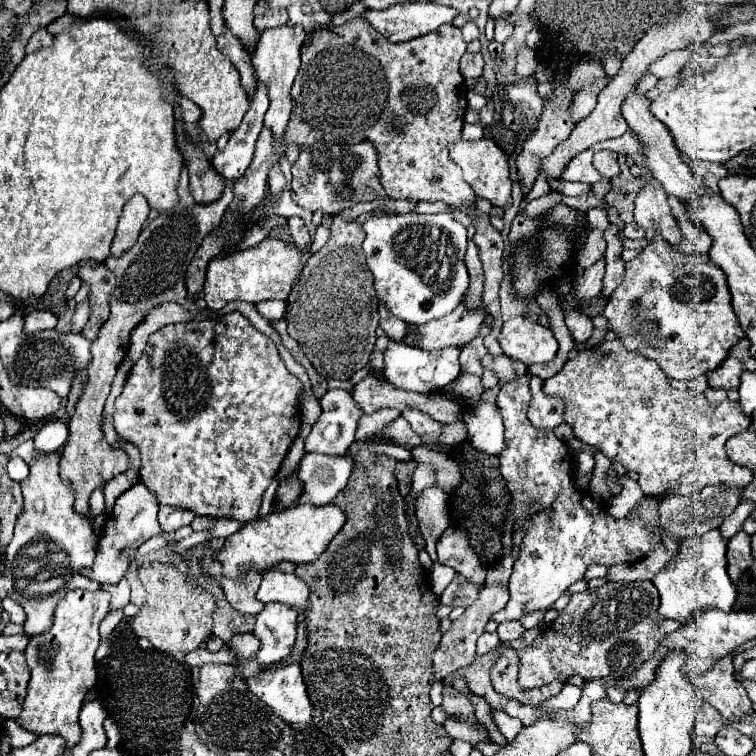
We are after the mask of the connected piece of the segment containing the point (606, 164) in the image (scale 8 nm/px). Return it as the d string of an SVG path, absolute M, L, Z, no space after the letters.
M602 149L594 153L594 167L606 177L606 179L614 179L620 173L618 167L618 155L614 151Z

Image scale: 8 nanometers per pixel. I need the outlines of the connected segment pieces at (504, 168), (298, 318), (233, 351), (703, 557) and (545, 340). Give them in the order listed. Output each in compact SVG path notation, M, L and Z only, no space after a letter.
M480 139L480 141L458 141L450 145L450 159L462 167L466 183L474 189L478 197L488 199L496 207L510 207L512 197L510 197L510 187L512 181L508 177L508 157L492 139Z
M334 217L328 243L304 265L290 291L286 311L288 333L298 341L314 369L324 377L342 381L348 381L368 363L376 343L378 299L360 245L362 225L358 221Z
M232 311L224 317L166 325L158 333L152 333L142 357L136 361L136 365L130 371L130 377L126 381L122 395L116 399L114 427L116 427L118 435L130 439L140 449L140 457L142 457L140 479L152 493L156 493L156 497L162 505L182 507L196 515L206 515L206 517L214 517L214 519L226 517L226 519L236 519L240 523L246 523L246 521L252 521L258 517L262 493L266 491L266 487L270 485L274 475L278 473L292 441L300 433L300 423L302 423L302 413L300 413L300 403L298 403L300 393L302 393L302 383L298 381L298 377L294 377L286 369L274 341L268 335L260 333L242 313Z
M720 529L704 533L704 537L688 537L680 543L680 551L668 561L652 583L660 591L660 615L674 621L688 621L690 613L700 607L730 611L736 601L736 589L726 573L726 541Z
M512 317L504 321L498 343L504 355L526 365L548 363L558 351L558 341L554 339L552 331L524 317Z

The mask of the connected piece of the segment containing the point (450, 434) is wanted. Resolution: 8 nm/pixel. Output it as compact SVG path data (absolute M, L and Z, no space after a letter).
M462 421L454 423L454 425L448 425L444 435L440 437L440 443L446 443L446 445L458 445L466 439L466 427Z

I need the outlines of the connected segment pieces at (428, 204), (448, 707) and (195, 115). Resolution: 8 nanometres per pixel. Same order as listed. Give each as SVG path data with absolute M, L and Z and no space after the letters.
M420 201L414 213L440 213L440 211L454 211L452 205L444 201Z
M446 685L443 689L443 701L442 707L446 711L446 715L450 713L456 713L456 717L474 717L474 705L470 703L470 699L462 693L458 695L449 694L449 685Z
M176 95L176 103L180 105L180 109L182 109L182 119L184 119L186 123L196 123L196 121L200 119L202 111L200 111L200 107L194 105L190 99L186 99L186 97L182 97L182 95Z

